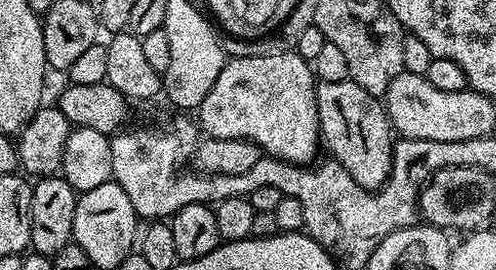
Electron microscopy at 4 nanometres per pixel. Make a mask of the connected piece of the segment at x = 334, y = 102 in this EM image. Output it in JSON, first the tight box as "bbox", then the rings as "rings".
{"bbox":[317,81,395,191],"rings":[[[317,81],[317,114],[324,148],[329,148],[328,156],[338,161],[359,187],[370,191],[380,189],[393,169],[395,144],[382,98],[372,97],[354,81]]]}

